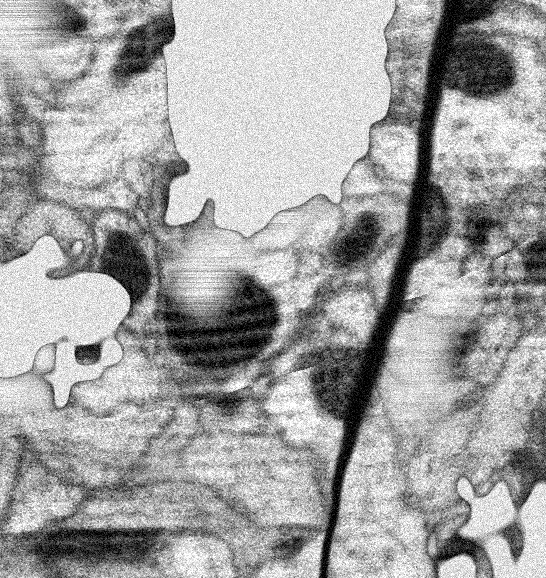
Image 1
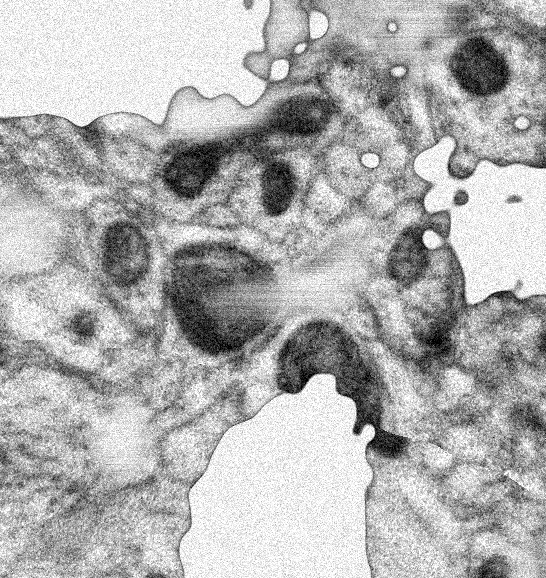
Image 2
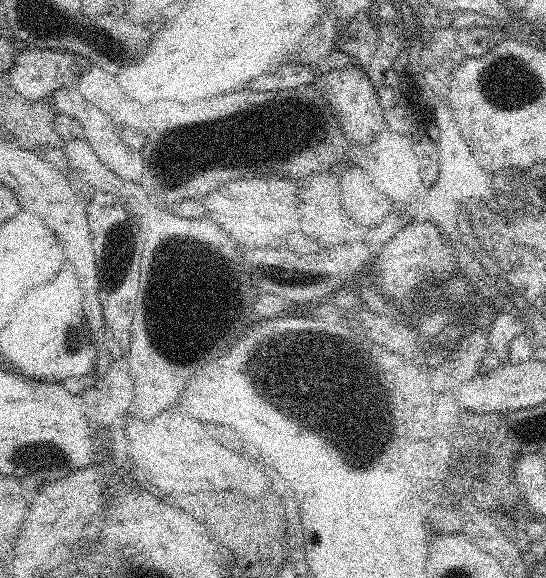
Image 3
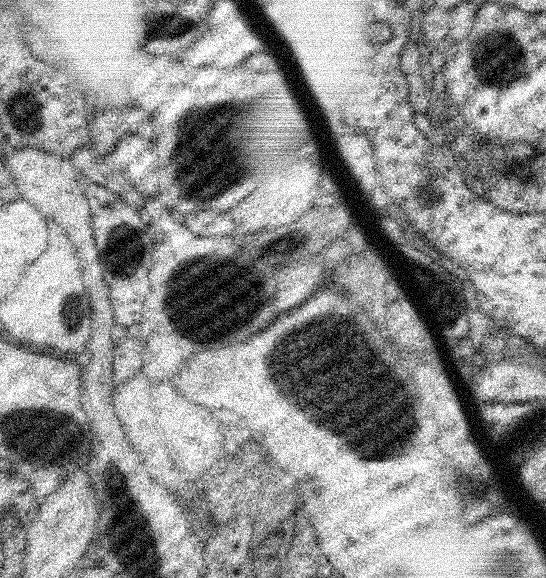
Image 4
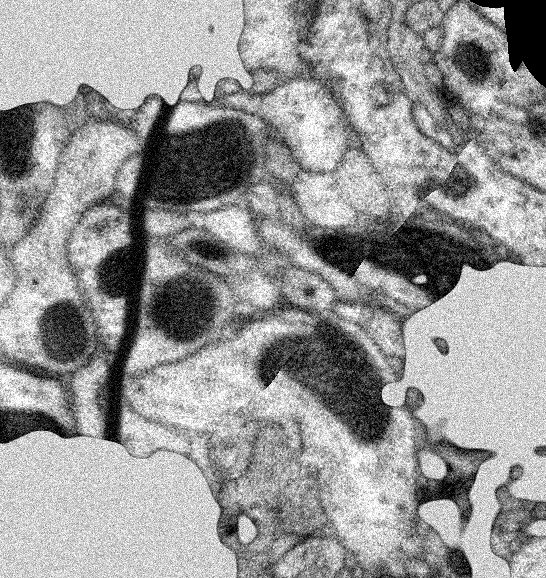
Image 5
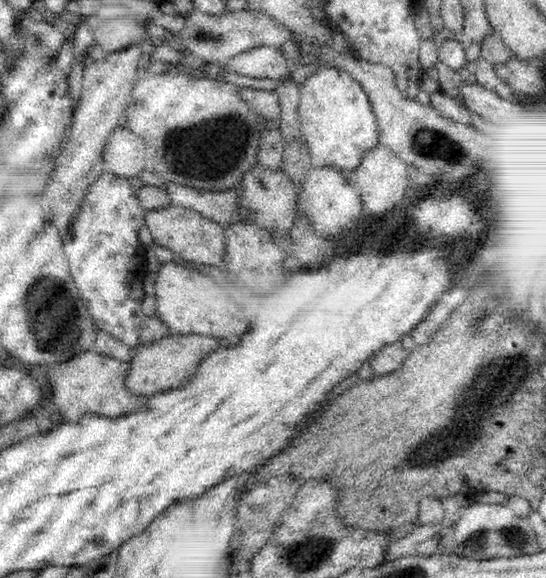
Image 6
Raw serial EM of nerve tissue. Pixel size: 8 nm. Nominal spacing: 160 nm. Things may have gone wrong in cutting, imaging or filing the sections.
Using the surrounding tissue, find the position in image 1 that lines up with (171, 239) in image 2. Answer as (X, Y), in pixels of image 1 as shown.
(161, 261)

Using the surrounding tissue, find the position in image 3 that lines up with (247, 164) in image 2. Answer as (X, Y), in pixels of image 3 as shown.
(228, 164)

